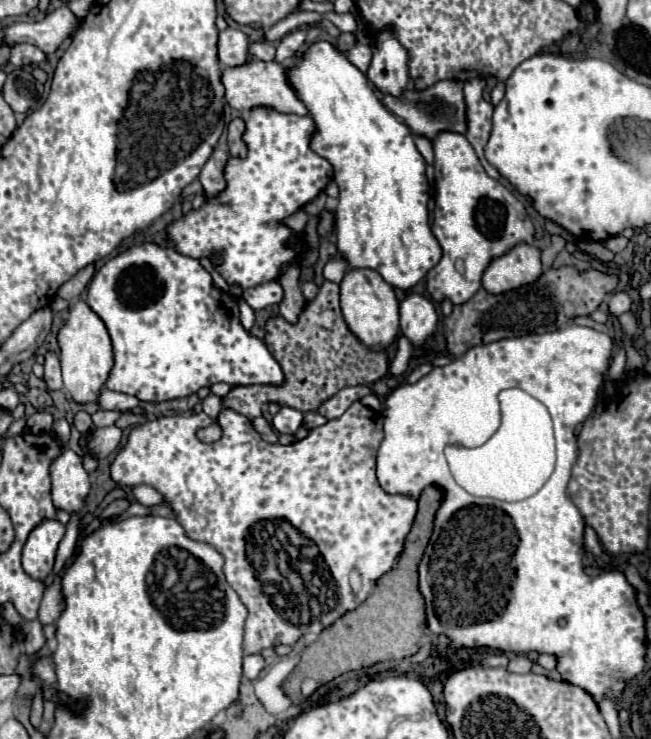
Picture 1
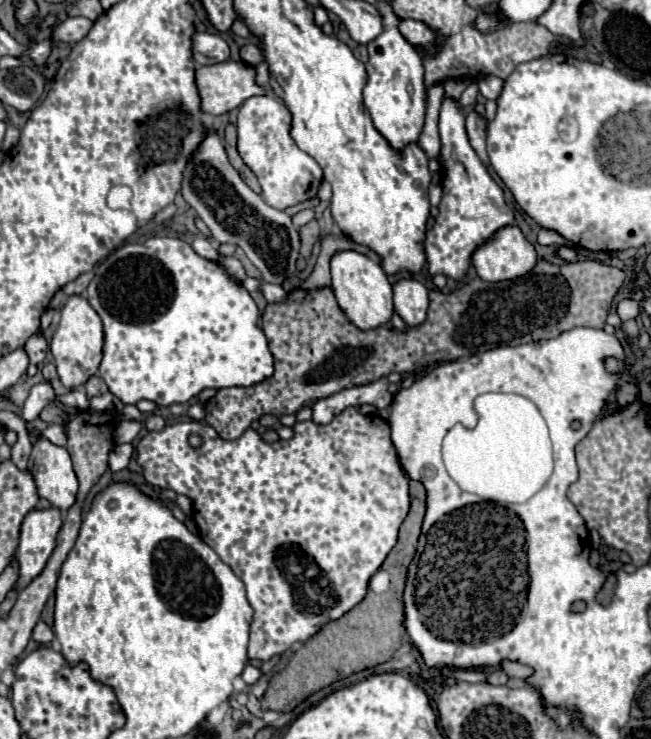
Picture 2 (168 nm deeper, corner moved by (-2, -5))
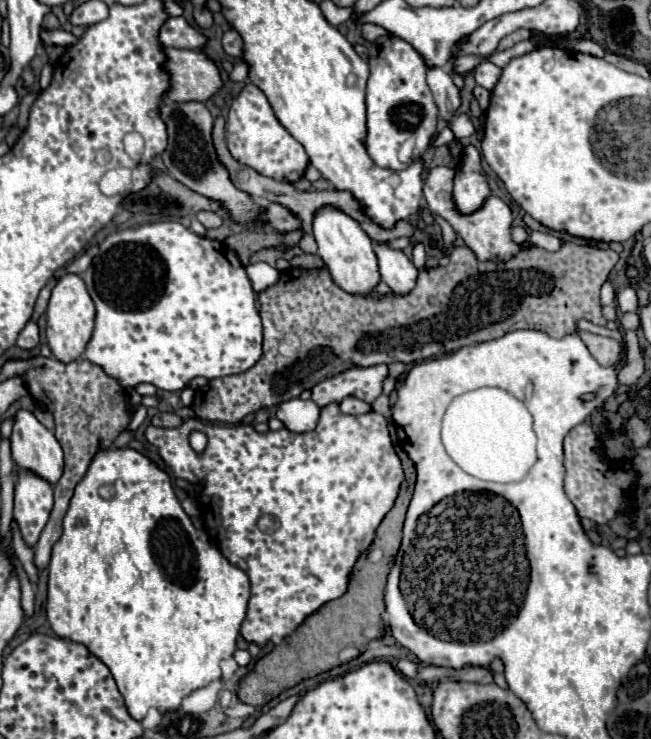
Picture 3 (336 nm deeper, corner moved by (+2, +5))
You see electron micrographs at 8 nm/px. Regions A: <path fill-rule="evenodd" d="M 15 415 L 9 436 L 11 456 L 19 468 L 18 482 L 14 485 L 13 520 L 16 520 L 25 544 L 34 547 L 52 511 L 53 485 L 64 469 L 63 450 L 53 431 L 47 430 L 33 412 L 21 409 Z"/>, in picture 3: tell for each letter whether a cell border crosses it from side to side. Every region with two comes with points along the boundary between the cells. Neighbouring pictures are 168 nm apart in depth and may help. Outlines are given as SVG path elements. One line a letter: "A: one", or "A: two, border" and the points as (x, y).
A: two, border (19, 469), (29, 469), (53, 484)

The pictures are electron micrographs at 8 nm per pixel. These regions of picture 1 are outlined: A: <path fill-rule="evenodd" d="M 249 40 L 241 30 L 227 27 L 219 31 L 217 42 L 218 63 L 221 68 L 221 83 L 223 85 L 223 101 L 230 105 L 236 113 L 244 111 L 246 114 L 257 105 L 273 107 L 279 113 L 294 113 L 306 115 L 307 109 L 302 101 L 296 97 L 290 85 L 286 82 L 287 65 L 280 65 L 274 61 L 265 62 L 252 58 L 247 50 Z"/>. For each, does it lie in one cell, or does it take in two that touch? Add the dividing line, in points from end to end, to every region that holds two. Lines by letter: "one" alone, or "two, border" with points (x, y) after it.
A: two, border (250, 55), (241, 64), (222, 67)

